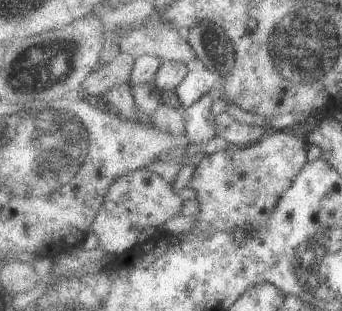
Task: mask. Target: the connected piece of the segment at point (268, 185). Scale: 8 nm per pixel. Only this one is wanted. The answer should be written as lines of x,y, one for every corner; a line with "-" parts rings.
272,130
266,138
257,144
249,146
230,145
226,150
218,151
214,154
203,155
196,164
196,170
188,187
196,189
196,199
200,203
200,212
196,216
196,221
192,231
196,235
203,233
213,234
219,231
232,233
239,240
244,234
264,229
266,218
271,216
280,203
284,193
290,189
296,179
308,163
308,140
302,136
287,130

